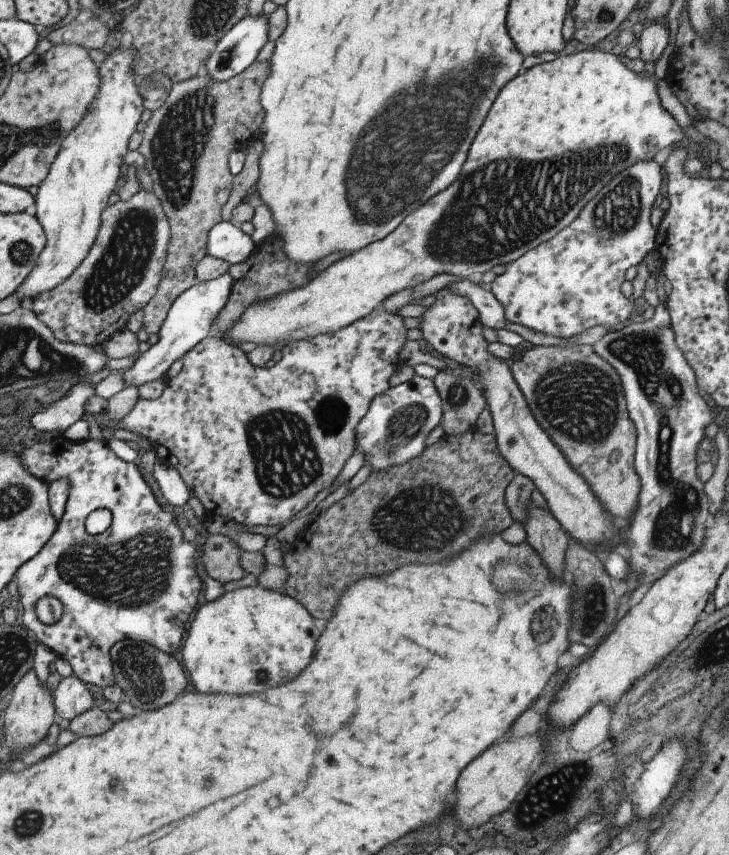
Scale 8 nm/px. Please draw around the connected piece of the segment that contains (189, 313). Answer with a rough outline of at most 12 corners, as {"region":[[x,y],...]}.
{"region":[[231,276],[197,282],[169,306],[157,342],[120,371],[125,388],[164,378],[209,336]]}

